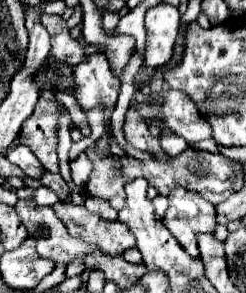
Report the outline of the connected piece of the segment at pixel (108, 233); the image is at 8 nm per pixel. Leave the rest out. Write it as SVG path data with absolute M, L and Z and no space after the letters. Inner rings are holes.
M58 203L52 209L74 237L92 241L92 245L100 247L104 255L118 257L126 249L136 247L132 233L120 221L104 221L98 215L90 213L84 205L76 203Z

